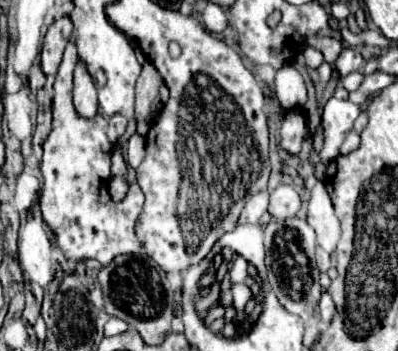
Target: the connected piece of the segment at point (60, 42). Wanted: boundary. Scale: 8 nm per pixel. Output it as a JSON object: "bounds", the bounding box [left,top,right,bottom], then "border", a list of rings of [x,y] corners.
{"bounds":[41,16,73,74],"border":[[[63,16],[49,26],[41,48],[41,66],[45,74],[57,74],[63,50],[71,40],[71,32],[73,32],[73,24],[69,16]]]}

